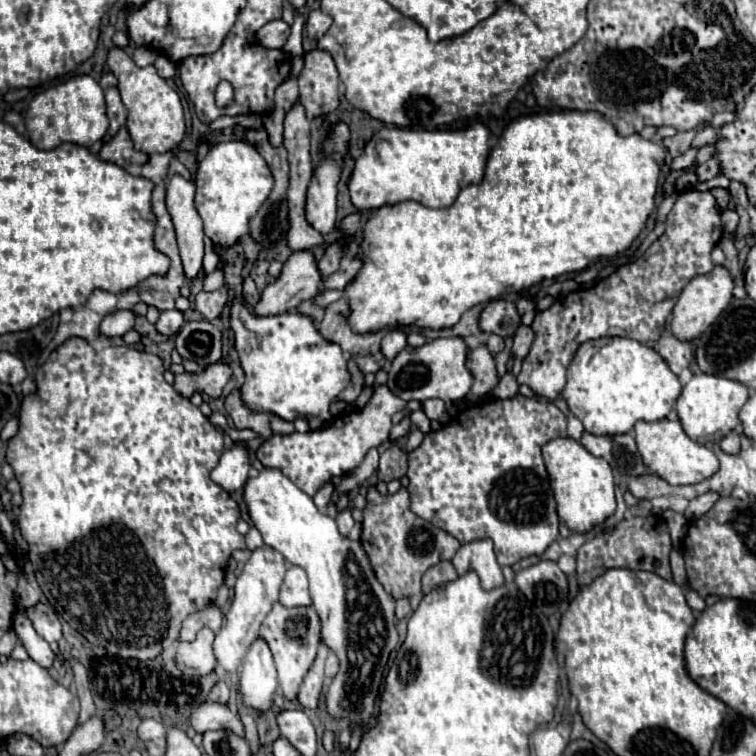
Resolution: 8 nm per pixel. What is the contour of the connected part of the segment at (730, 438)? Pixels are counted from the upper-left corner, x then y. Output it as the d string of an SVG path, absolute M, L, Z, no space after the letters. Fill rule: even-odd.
M731 431L731 433L721 441L721 449L723 449L725 453L739 453L739 449L741 449L741 439L739 439L739 435L737 435L735 431Z

